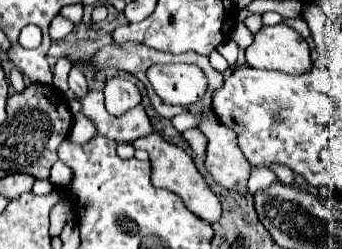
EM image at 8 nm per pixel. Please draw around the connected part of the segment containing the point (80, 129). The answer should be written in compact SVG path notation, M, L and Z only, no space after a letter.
M82 112L74 114L74 122L72 122L72 130L70 130L70 140L74 144L84 144L84 142L92 140L92 136L96 136L96 134L98 134L96 126L86 114L82 114Z

